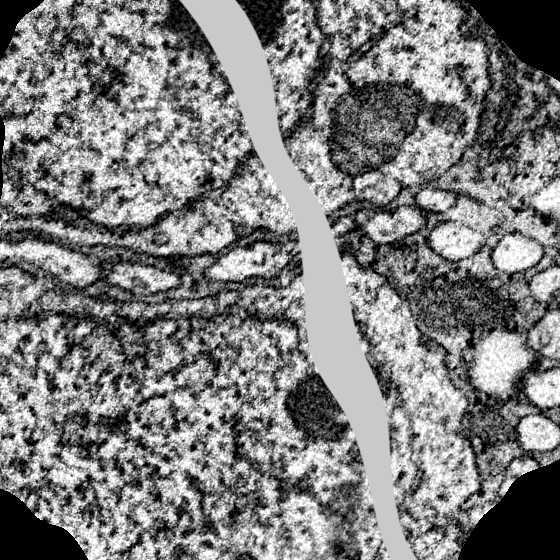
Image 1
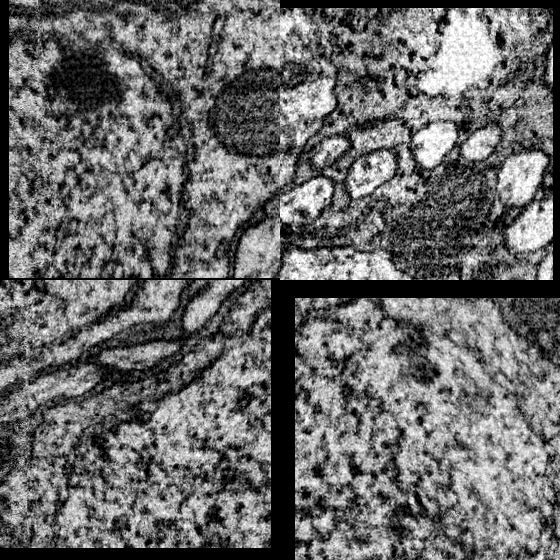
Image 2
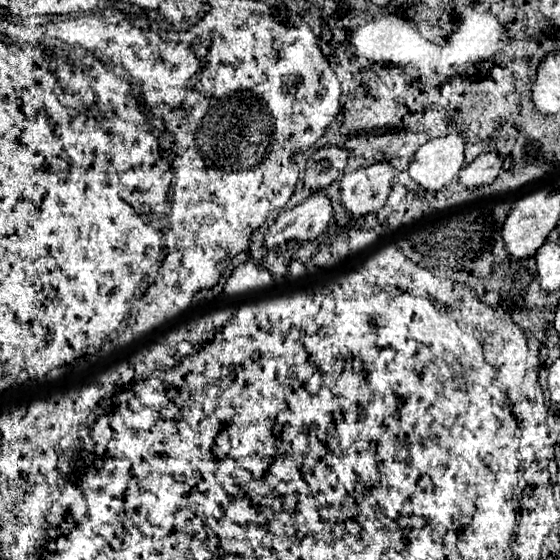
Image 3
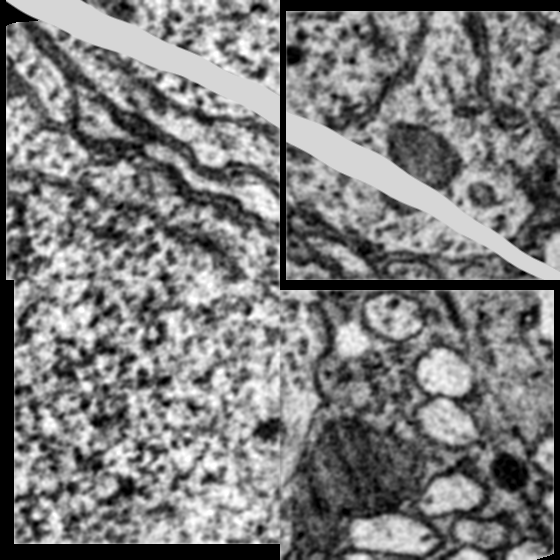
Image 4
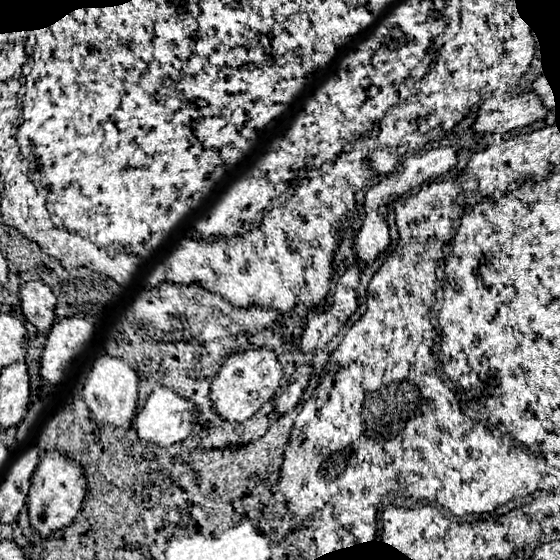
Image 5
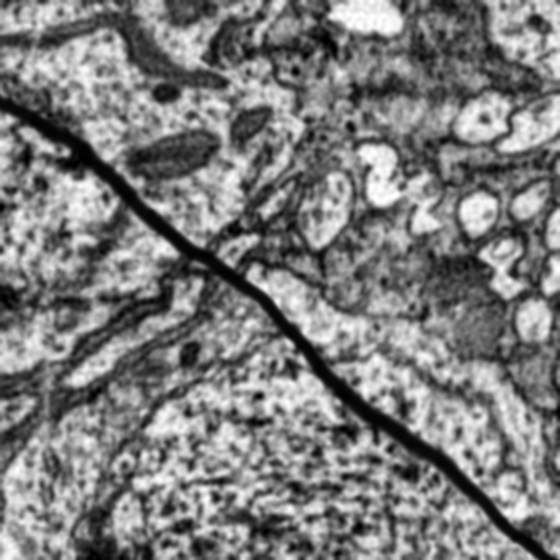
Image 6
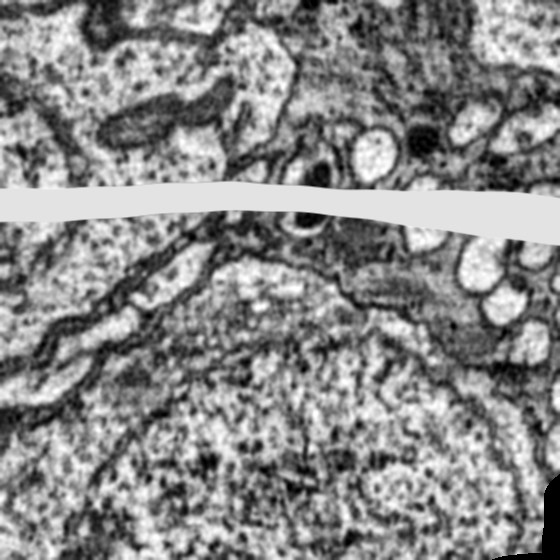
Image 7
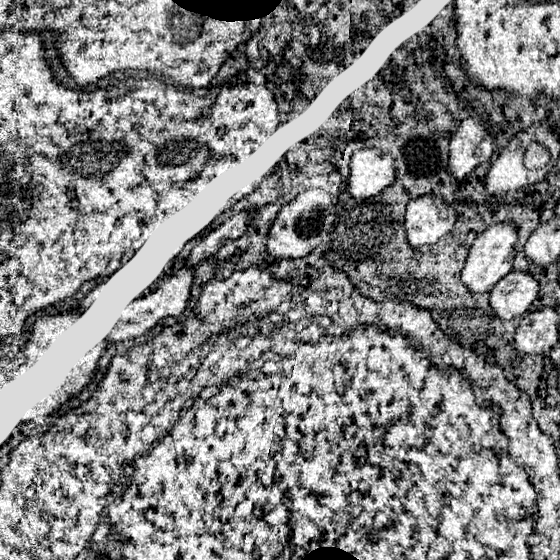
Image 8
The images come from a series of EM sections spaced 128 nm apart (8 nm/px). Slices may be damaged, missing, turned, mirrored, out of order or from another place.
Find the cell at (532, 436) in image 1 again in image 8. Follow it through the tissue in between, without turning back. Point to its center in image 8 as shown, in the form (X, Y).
(537, 334)

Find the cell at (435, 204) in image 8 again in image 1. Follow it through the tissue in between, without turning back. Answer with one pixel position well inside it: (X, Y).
(554, 285)

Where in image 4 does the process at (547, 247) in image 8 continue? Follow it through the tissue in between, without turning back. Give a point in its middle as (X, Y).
(490, 536)

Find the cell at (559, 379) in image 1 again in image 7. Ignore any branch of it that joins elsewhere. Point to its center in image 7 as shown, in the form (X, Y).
(501, 307)

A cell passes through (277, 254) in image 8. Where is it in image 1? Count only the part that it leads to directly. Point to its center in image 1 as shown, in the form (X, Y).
(452, 241)

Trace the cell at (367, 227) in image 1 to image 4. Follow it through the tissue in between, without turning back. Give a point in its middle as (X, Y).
(354, 268)

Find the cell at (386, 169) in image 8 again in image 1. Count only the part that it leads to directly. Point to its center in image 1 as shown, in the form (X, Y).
(516, 254)

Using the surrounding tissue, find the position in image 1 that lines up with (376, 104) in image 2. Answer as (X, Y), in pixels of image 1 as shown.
(478, 183)

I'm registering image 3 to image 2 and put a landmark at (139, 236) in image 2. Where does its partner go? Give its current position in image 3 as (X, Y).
(132, 256)

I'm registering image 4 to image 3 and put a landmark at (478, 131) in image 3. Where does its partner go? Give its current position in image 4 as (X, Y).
(503, 411)

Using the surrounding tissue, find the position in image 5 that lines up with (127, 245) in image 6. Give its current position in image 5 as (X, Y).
(445, 264)

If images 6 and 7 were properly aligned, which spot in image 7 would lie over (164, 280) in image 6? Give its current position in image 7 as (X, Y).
(130, 297)

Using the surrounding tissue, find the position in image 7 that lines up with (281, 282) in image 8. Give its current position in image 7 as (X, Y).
(275, 270)

